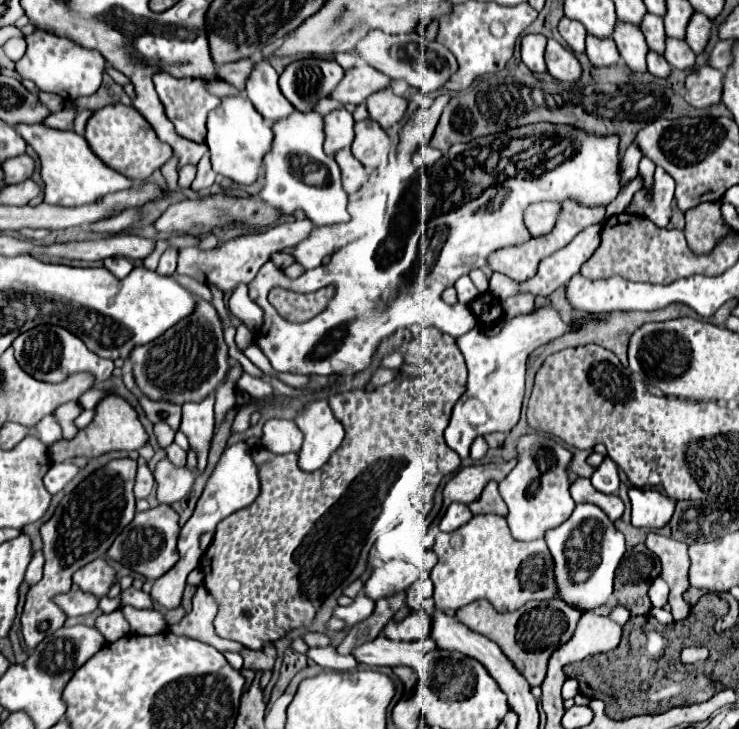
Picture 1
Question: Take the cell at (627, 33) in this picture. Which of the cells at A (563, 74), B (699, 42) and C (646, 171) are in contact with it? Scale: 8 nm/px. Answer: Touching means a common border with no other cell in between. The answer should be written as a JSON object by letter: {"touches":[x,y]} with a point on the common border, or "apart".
{"A":"apart","B":"apart","C":"apart"}

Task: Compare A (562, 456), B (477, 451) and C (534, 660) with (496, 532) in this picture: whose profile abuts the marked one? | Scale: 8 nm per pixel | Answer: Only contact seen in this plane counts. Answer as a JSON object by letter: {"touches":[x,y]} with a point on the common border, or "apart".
{"A":{"touches":[518,538]},"B":"apart","C":{"touches":[509,611]}}

